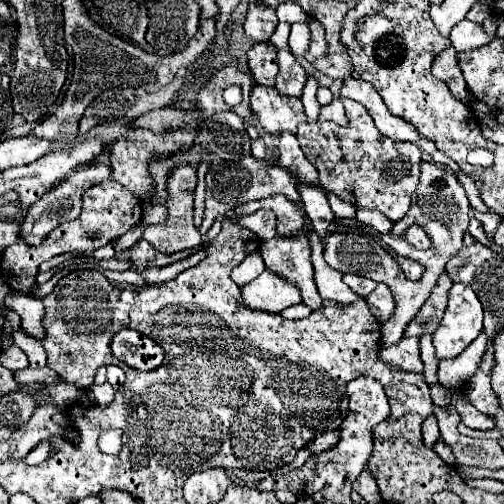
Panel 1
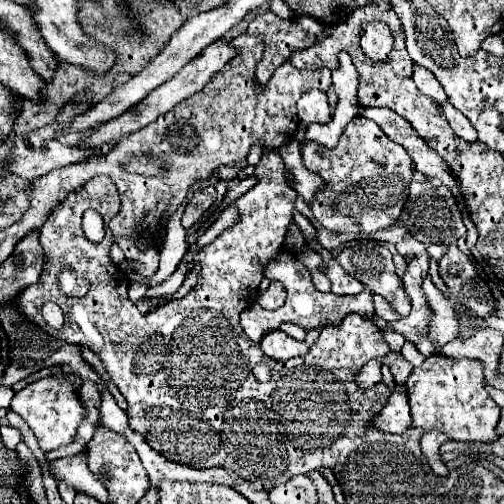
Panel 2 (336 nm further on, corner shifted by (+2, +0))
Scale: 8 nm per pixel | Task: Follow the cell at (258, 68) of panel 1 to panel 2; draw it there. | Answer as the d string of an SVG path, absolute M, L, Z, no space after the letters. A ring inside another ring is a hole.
M265 11L257 15L247 29L247 35L263 37L265 53L255 71L259 84L265 85L272 77L275 69L281 66L293 51L305 49L315 43L313 37L305 37L305 31L293 19L279 19L275 13Z

